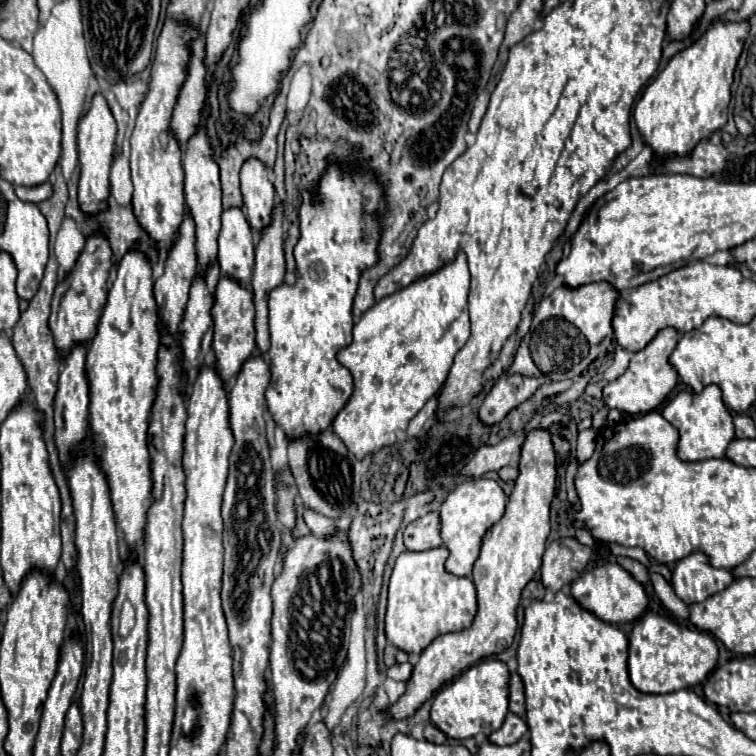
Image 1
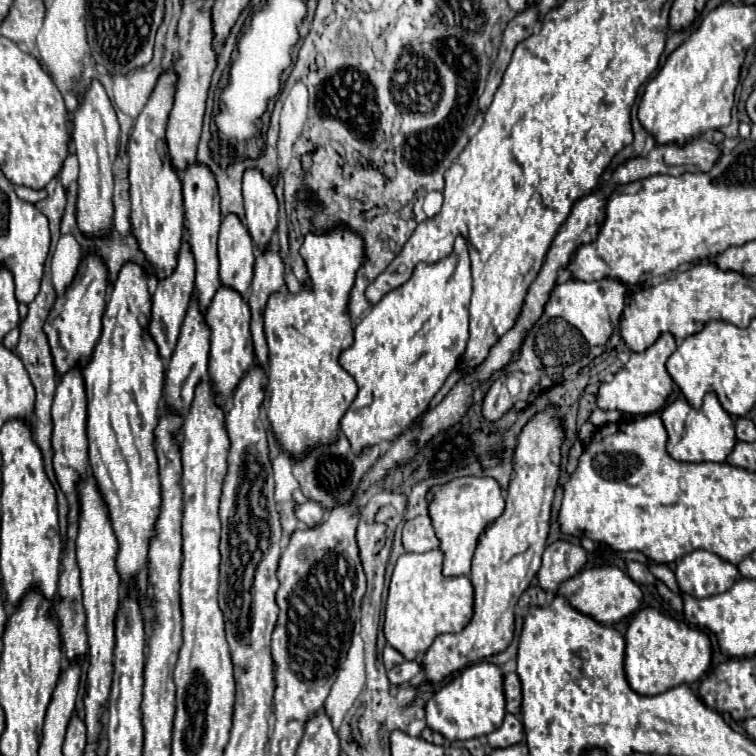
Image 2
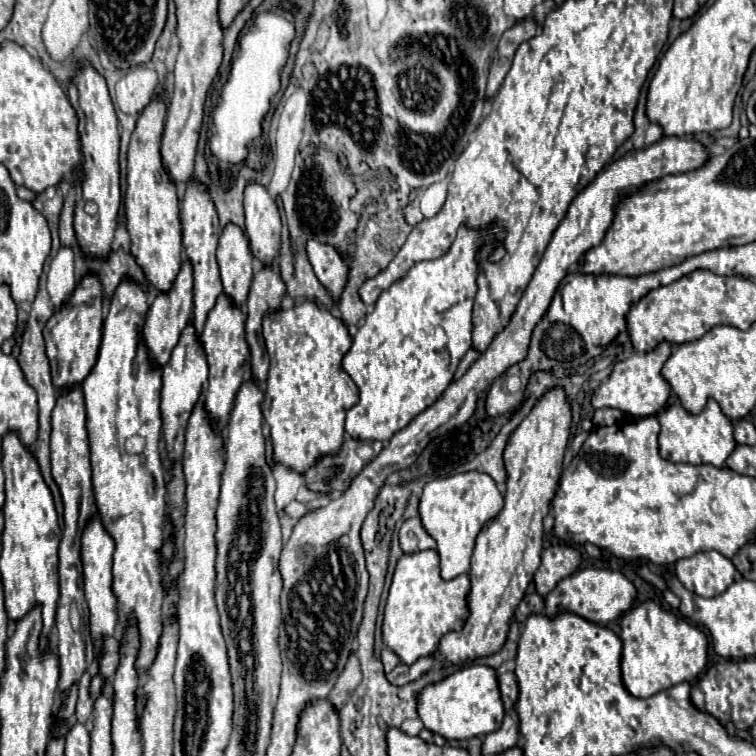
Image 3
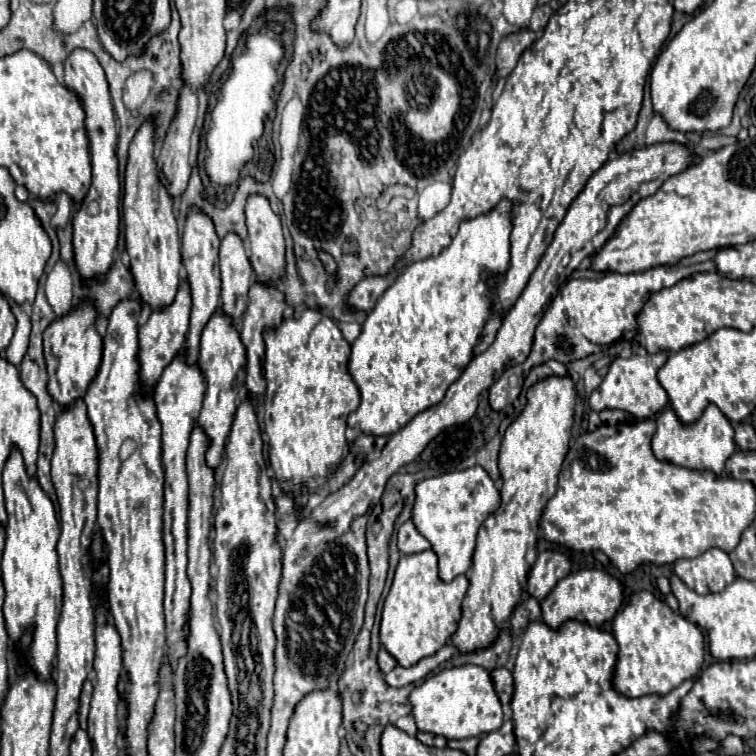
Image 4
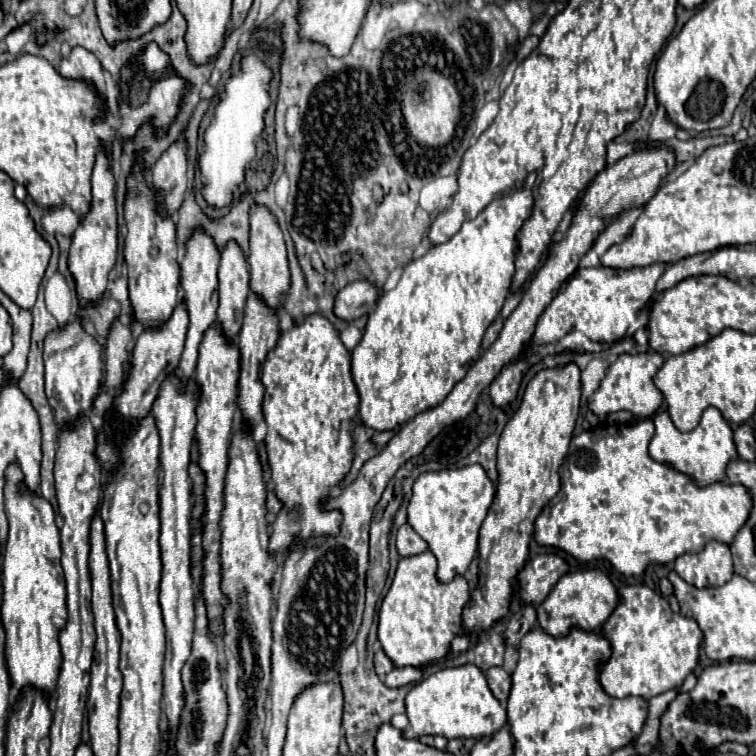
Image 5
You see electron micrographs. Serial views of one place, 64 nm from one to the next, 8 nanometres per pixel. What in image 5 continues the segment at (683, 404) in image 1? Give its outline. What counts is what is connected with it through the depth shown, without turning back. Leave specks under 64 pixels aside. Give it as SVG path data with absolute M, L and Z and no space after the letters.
M712 406L706 408L700 424L692 432L684 432L684 434L678 432L668 412L658 412L654 416L654 426L656 426L656 434L648 450L652 460L660 464L668 464L674 470L690 476L698 486L708 486L708 484L726 480L726 466L730 464L730 460L736 458L736 446L732 440L732 428L722 418L718 408L712 408Z

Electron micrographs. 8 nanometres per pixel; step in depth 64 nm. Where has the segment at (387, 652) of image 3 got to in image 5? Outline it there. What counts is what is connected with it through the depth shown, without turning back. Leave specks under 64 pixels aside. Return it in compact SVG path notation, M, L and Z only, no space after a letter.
M382 650L376 652L376 656L374 656L374 666L376 666L376 674L378 674L380 678L384 678L384 676L394 668L394 664L390 662L390 658L388 658Z

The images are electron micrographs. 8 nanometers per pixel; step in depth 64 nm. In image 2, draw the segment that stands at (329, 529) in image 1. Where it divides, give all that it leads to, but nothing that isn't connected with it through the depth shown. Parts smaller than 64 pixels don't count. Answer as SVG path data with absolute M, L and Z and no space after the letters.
M304 502L304 504L298 504L294 508L294 514L300 522L304 522L306 526L316 526L322 516L324 516L324 510L316 504L316 502Z

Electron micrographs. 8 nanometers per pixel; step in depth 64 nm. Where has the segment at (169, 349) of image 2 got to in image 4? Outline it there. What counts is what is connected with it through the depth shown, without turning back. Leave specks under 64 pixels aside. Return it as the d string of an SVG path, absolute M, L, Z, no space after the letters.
M182 284L178 294L176 294L176 300L168 306L168 308L162 308L162 310L154 310L148 318L148 322L138 330L138 344L140 344L140 380L144 380L144 384L152 384L152 390L154 386L158 384L164 368L180 354L180 350L184 348L184 336L188 332L188 318L190 318L190 290L188 290L188 284Z

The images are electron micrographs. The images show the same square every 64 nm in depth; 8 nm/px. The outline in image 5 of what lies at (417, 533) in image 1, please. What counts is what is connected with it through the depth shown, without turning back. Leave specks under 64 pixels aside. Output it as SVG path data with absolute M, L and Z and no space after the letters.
M404 524L398 530L396 548L398 548L398 554L400 556L416 556L416 554L422 554L428 548L428 544L412 530L410 524Z

